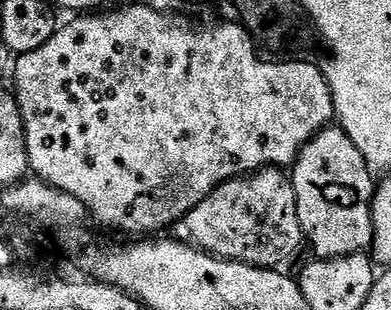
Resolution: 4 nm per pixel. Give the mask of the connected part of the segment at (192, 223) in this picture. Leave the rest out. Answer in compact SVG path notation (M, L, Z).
M262 167L243 177L233 177L211 191L183 219L184 236L188 244L204 249L215 257L225 257L228 261L242 261L260 269L281 267L281 264L303 245L303 234L299 223L299 211L295 203L295 187L290 174L281 167Z

